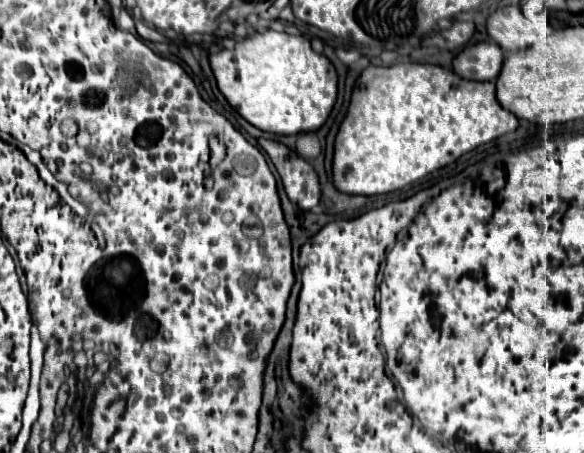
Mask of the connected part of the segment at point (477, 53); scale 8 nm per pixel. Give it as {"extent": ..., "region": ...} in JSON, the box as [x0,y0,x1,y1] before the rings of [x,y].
{"extent":[452,41,504,81],"region":[[[486,41],[470,45],[464,51],[460,51],[452,65],[454,71],[464,79],[496,81],[496,77],[502,71],[502,63],[504,63],[502,49],[496,43]]]}

